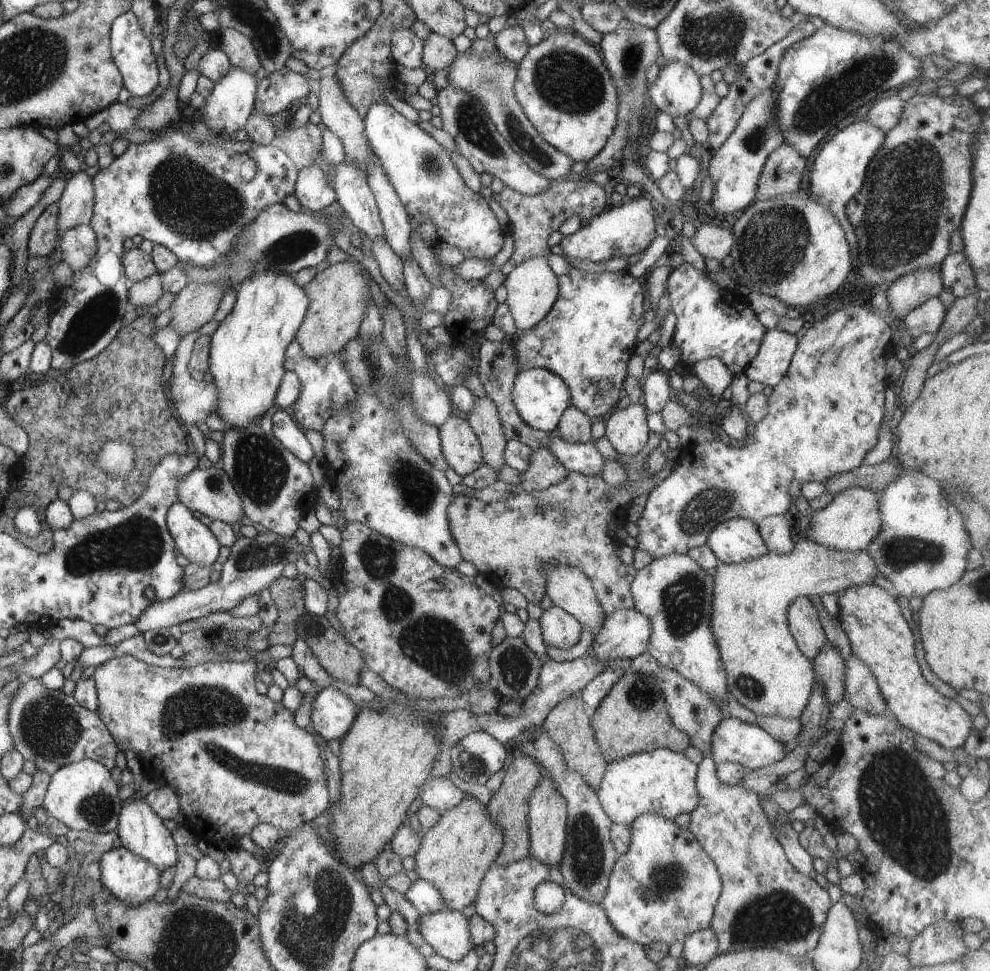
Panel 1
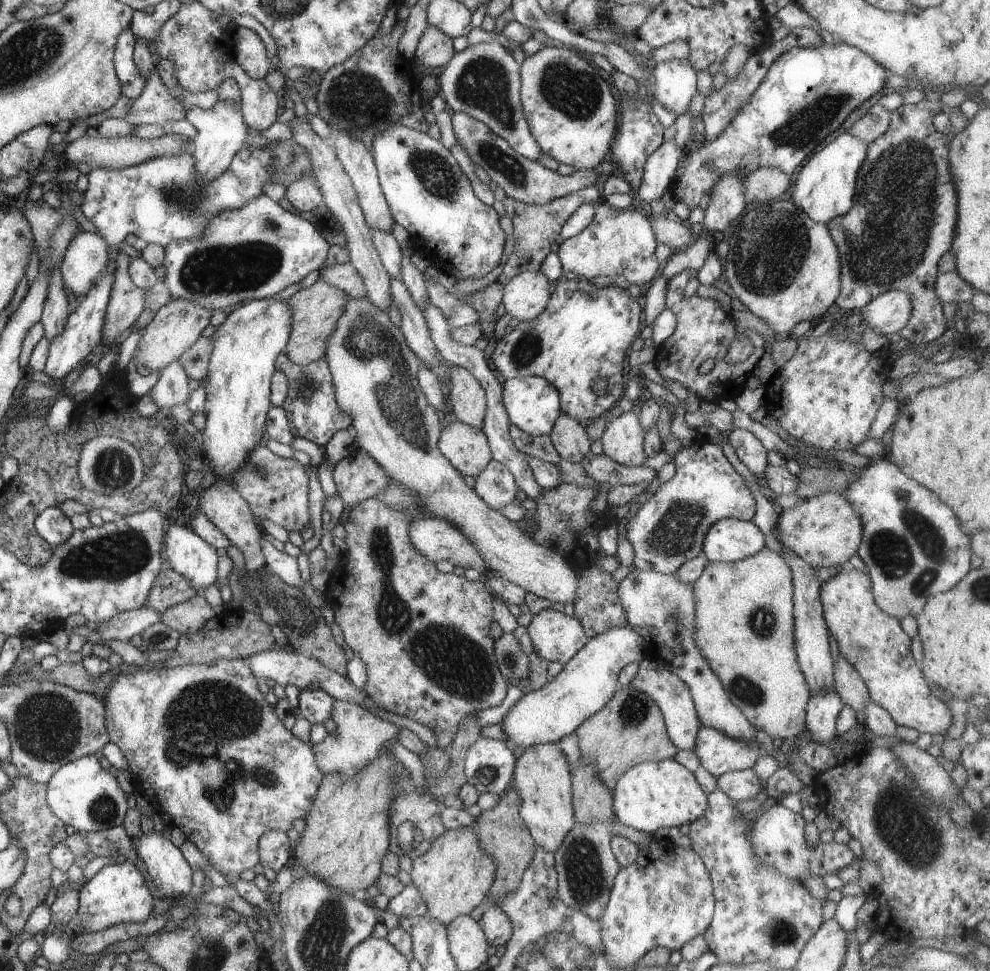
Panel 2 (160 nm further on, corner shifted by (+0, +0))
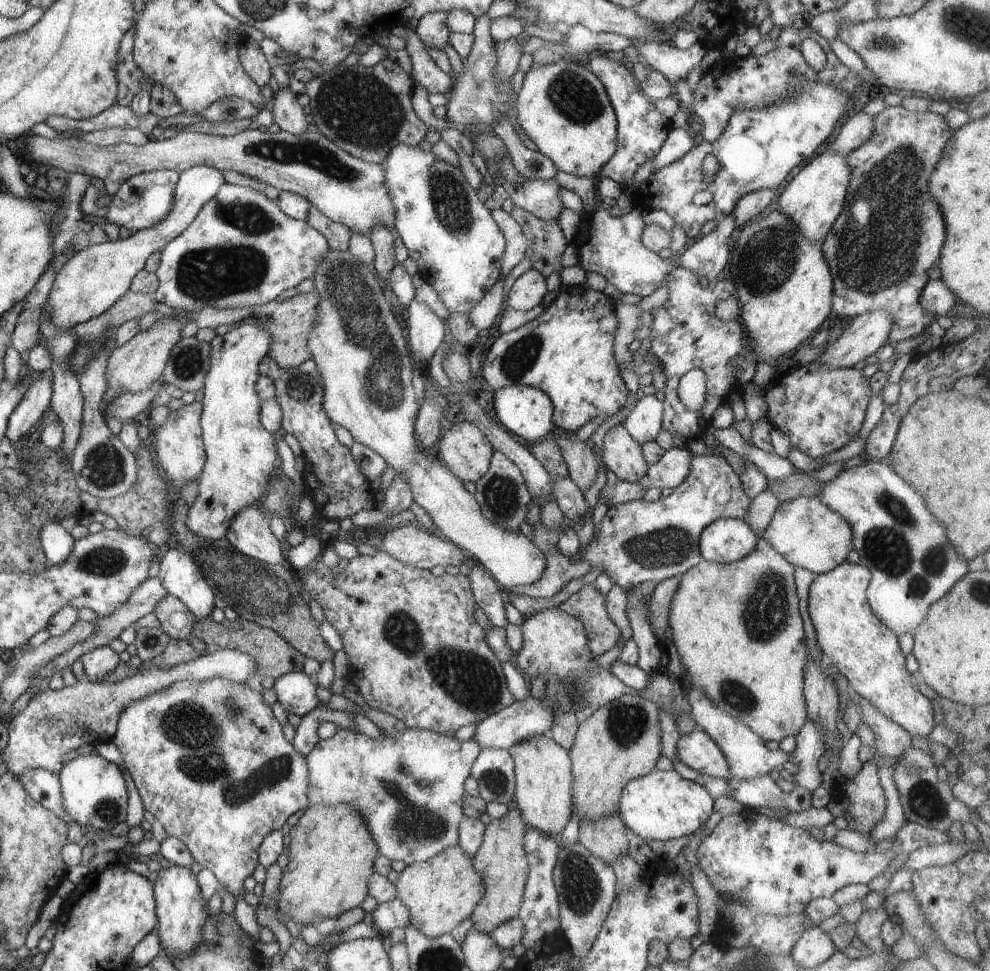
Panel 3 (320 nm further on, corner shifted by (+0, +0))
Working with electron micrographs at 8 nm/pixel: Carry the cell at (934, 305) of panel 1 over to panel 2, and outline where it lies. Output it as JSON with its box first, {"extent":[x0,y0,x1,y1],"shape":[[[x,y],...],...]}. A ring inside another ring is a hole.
{"extent":[827,99,970,344],"shape":[[[922,99],[915,105],[903,104],[890,113],[890,126],[874,142],[867,144],[864,162],[856,177],[856,190],[850,210],[833,218],[827,228],[831,239],[839,250],[841,266],[841,291],[835,300],[836,306],[850,312],[860,312],[872,299],[891,290],[904,291],[911,298],[912,314],[899,330],[902,344],[927,344],[939,338],[947,330],[948,321],[942,311],[942,303],[934,290],[939,274],[938,261],[944,252],[951,250],[957,221],[956,190],[952,186],[948,162],[951,138],[964,130],[970,122],[960,108],[950,108],[941,101]],[[946,112],[950,119],[952,133],[945,135],[934,127],[932,118]]]}

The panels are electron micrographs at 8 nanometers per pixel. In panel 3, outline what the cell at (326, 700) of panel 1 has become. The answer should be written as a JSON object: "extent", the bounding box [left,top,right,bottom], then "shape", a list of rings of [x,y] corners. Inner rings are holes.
{"extent":[273,672,321,718],"shape":[[[290,672],[276,679],[273,688],[284,710],[302,718],[321,706],[315,685],[304,672]]]}

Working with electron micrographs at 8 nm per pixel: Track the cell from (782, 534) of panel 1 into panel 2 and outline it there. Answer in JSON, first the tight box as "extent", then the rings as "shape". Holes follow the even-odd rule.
{"extent":[781,547,835,694],"shape":[[[787,547],[783,548],[784,557],[781,556],[792,571],[793,590],[793,617],[795,634],[795,651],[798,664],[806,679],[811,694],[821,691],[830,691],[835,683],[833,677],[832,654],[830,653],[830,636],[823,617],[823,606],[820,602],[821,582],[817,572],[797,554],[792,553]]]}

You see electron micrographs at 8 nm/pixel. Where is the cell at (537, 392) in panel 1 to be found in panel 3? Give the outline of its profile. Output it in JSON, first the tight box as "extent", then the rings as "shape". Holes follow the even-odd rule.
{"extent":[494,385,557,442],"shape":[[[516,385],[502,387],[494,392],[494,416],[510,434],[524,442],[544,439],[557,432],[554,425],[554,406],[546,392],[532,386]]]}

